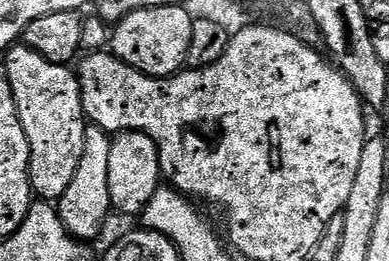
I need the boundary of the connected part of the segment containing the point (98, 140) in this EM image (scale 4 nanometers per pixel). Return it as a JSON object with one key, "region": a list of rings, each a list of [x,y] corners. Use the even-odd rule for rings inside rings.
{"region":[[[87,127],[84,134],[84,150],[80,154],[80,166],[76,166],[76,174],[72,174],[68,190],[64,190],[64,194],[56,202],[60,222],[76,240],[94,242],[101,234],[106,219],[112,216],[108,194],[108,150],[111,139],[111,133],[104,129]]]}

